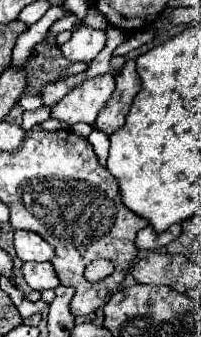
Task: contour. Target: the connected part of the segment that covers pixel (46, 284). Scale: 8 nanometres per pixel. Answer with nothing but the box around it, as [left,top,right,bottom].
[24,262,58,290]

